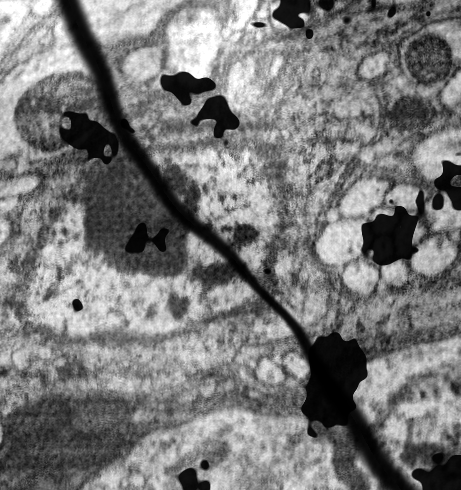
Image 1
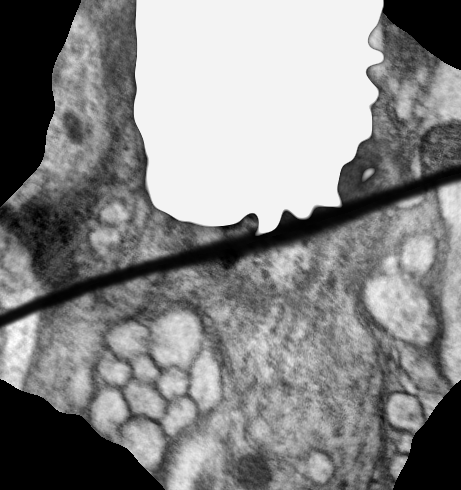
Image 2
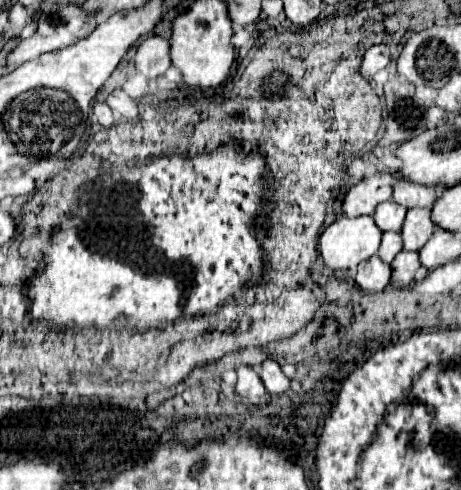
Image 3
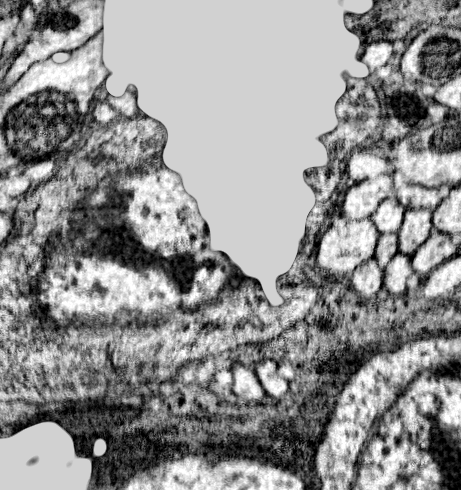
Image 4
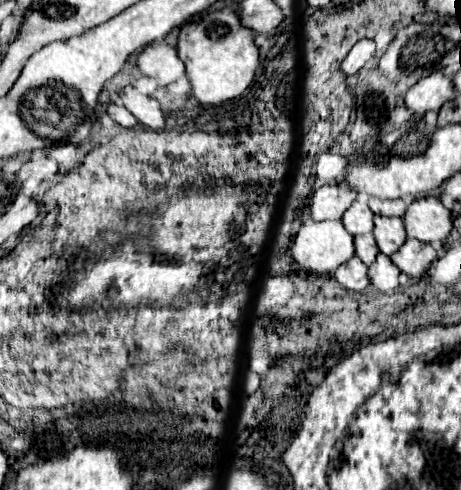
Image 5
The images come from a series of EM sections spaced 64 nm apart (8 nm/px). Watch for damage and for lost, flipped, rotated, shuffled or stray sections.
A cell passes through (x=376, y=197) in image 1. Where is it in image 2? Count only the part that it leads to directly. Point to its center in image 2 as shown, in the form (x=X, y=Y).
(x=205, y=387)

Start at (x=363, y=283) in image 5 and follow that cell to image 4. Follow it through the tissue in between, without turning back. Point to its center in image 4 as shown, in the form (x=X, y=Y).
(x=368, y=281)

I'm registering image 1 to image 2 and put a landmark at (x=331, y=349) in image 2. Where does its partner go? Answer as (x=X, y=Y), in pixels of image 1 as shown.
(x=266, y=102)

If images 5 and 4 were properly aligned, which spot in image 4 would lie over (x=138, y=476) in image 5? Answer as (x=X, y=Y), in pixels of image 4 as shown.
(x=110, y=469)

